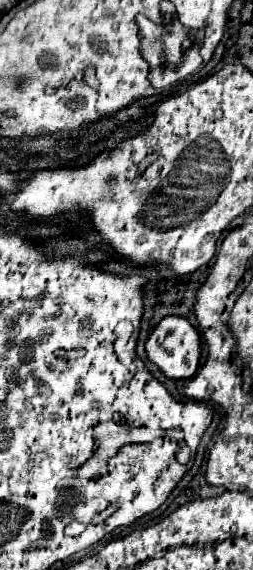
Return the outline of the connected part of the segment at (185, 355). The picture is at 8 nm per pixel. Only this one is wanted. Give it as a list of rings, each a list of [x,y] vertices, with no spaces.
[[[167,316],[151,332],[151,336],[147,340],[147,356],[153,364],[157,364],[173,380],[193,378],[197,368],[199,368],[199,362],[201,362],[199,330],[189,320],[185,320],[181,316]]]

